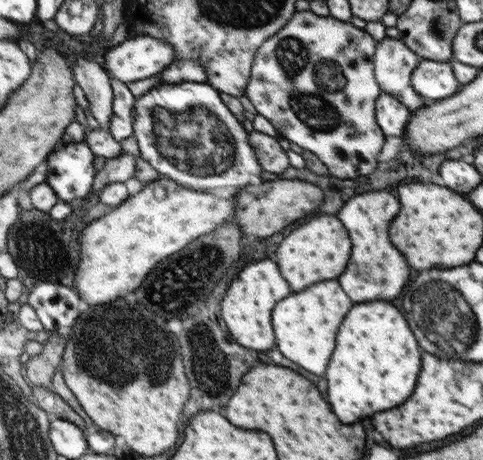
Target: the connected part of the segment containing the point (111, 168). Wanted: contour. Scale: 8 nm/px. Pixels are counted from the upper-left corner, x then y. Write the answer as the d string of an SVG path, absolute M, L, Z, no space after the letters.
M123 152L118 157L107 159L105 166L102 170L100 170L100 173L96 175L95 179L95 191L97 195L91 194L94 199L98 196L98 193L102 191L103 187L106 187L109 183L112 182L125 182L127 179L134 178L136 171L137 171L137 163L135 162L137 157L135 157L133 154L129 154L128 152Z

